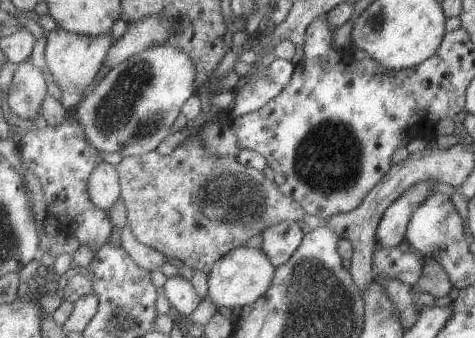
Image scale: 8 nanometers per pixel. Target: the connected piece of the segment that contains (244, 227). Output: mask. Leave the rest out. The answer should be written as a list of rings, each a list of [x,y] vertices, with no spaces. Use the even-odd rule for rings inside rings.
[[[191,129],[187,139],[169,155],[152,151],[142,156],[127,156],[117,167],[121,176],[126,220],[137,239],[169,258],[180,260],[192,270],[208,274],[215,262],[246,245],[253,236],[284,221],[302,222],[308,212],[294,197],[284,194],[276,181],[268,180],[264,172],[240,164],[234,155],[212,154],[198,131]]]

